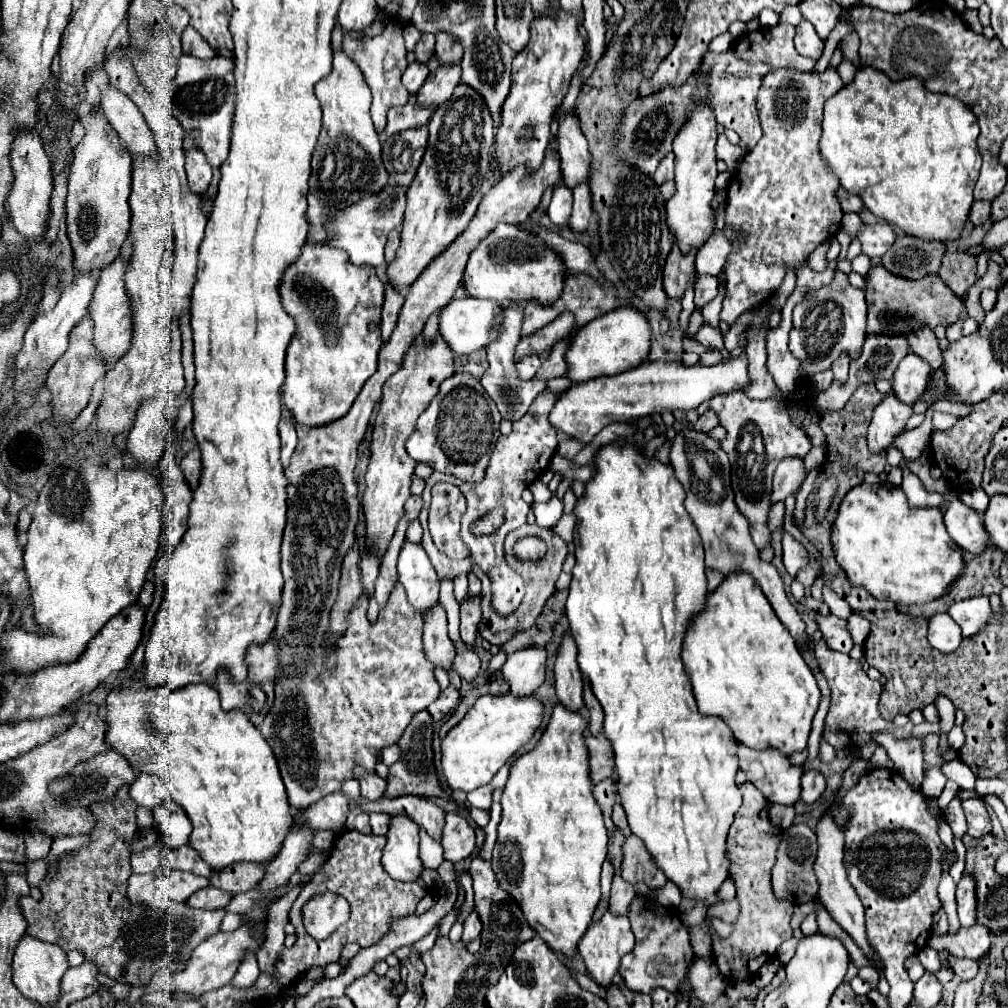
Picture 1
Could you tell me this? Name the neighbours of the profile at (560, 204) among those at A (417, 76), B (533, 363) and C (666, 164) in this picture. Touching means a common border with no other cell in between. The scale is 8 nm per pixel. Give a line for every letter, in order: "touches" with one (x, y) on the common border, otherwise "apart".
A: apart
B: apart
C: apart

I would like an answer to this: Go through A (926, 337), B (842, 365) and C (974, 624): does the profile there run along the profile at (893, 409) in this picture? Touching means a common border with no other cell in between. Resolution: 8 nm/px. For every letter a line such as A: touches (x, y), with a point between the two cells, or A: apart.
A: apart
B: apart
C: apart

